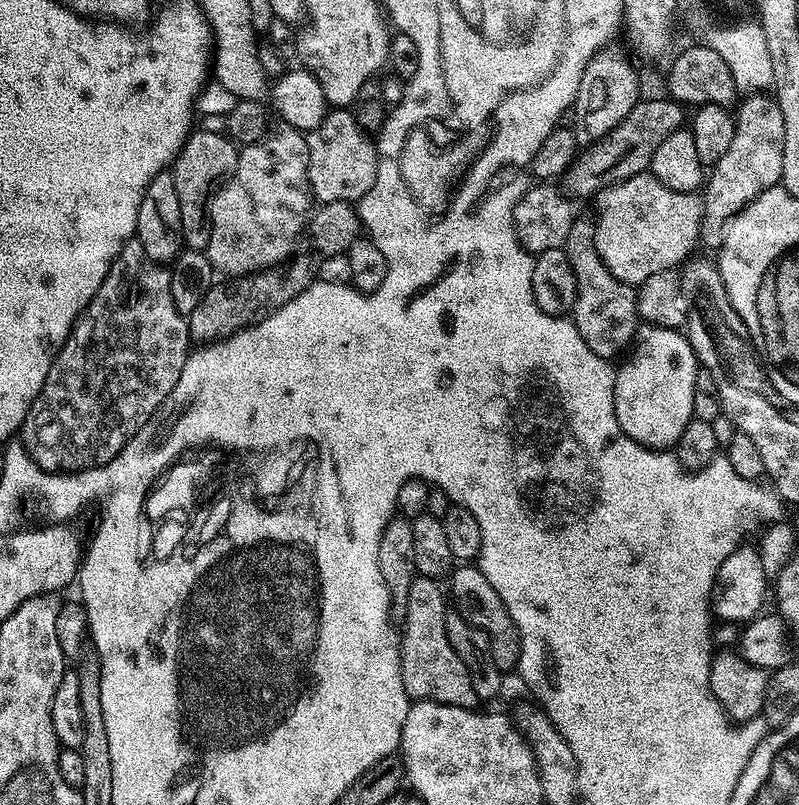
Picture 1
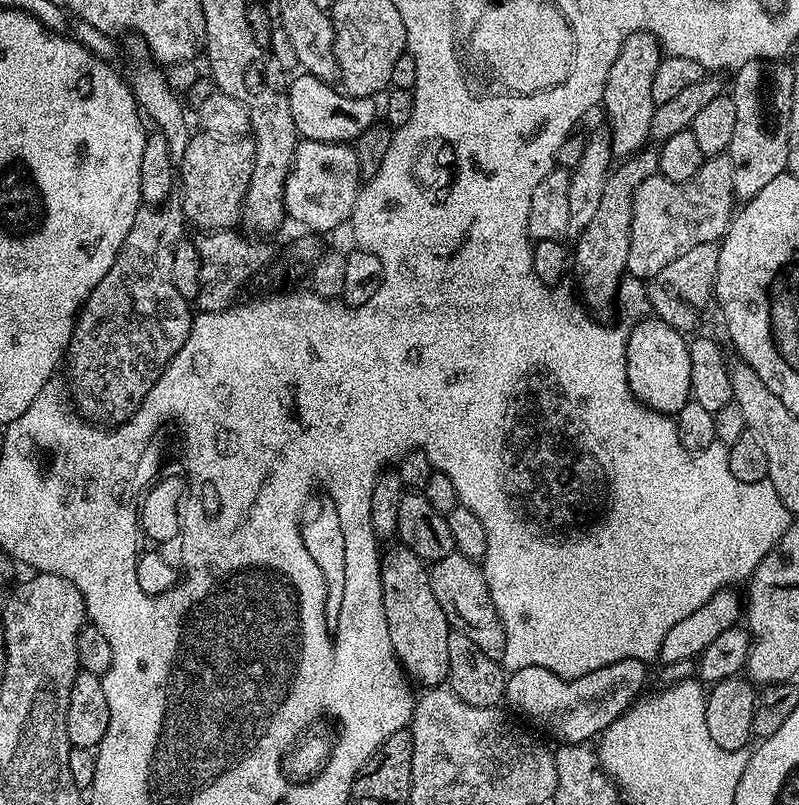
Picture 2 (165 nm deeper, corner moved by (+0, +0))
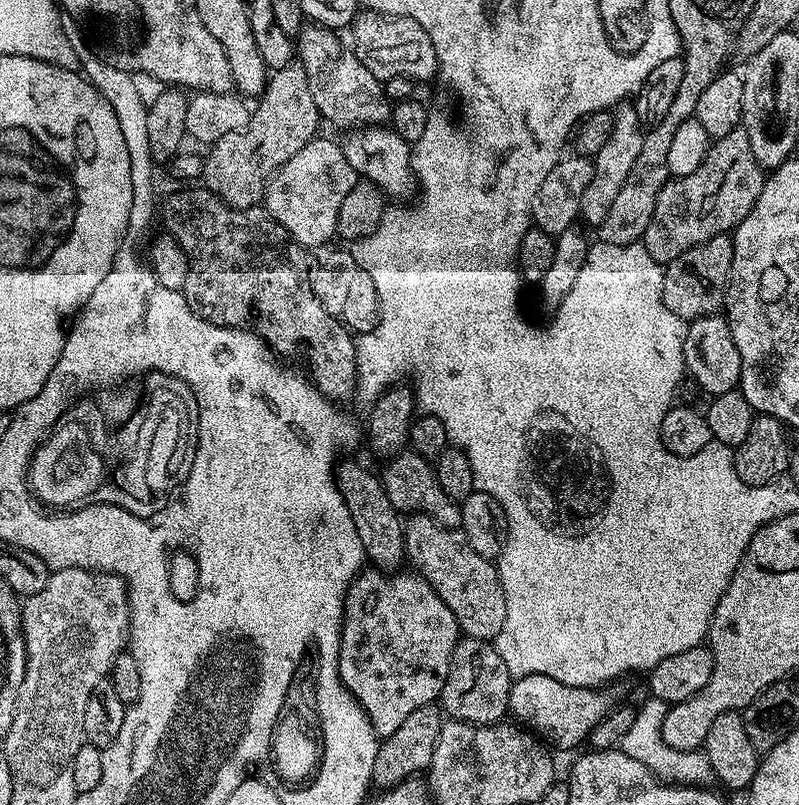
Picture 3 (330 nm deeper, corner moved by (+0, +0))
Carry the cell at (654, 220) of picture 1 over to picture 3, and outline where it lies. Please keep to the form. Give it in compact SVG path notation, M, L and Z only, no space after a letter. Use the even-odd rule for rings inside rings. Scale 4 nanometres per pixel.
M742 126L730 130L726 138L713 140L712 149L706 154L702 166L694 170L694 174L670 178L666 186L662 186L662 194L658 194L658 203L654 206L654 218L650 218L650 226L646 226L642 241L650 258L666 266L674 258L686 254L686 250L715 236L731 233L742 222L742 218L750 214L754 202L758 202L758 194L762 194L765 179L765 169L761 168L758 158L754 158L754 146L750 146L750 134L746 134Z

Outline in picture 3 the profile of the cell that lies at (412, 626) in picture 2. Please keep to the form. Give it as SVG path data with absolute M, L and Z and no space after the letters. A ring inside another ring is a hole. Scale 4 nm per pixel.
M348 460L337 463L336 485L346 502L346 510L350 510L350 518L356 527L356 536L362 538L362 550L367 563L380 570L396 570L405 563L404 554L404 524L401 513L386 498L383 479L376 476L368 468ZM401 563L401 564L400 564ZM400 564L400 565L399 565Z

